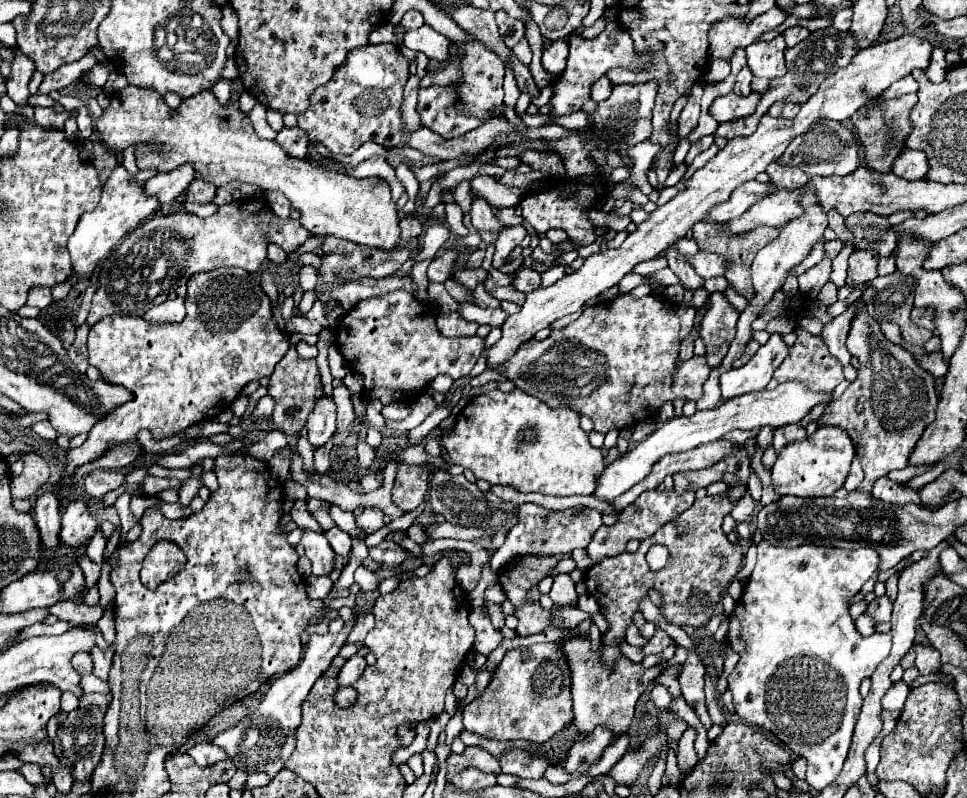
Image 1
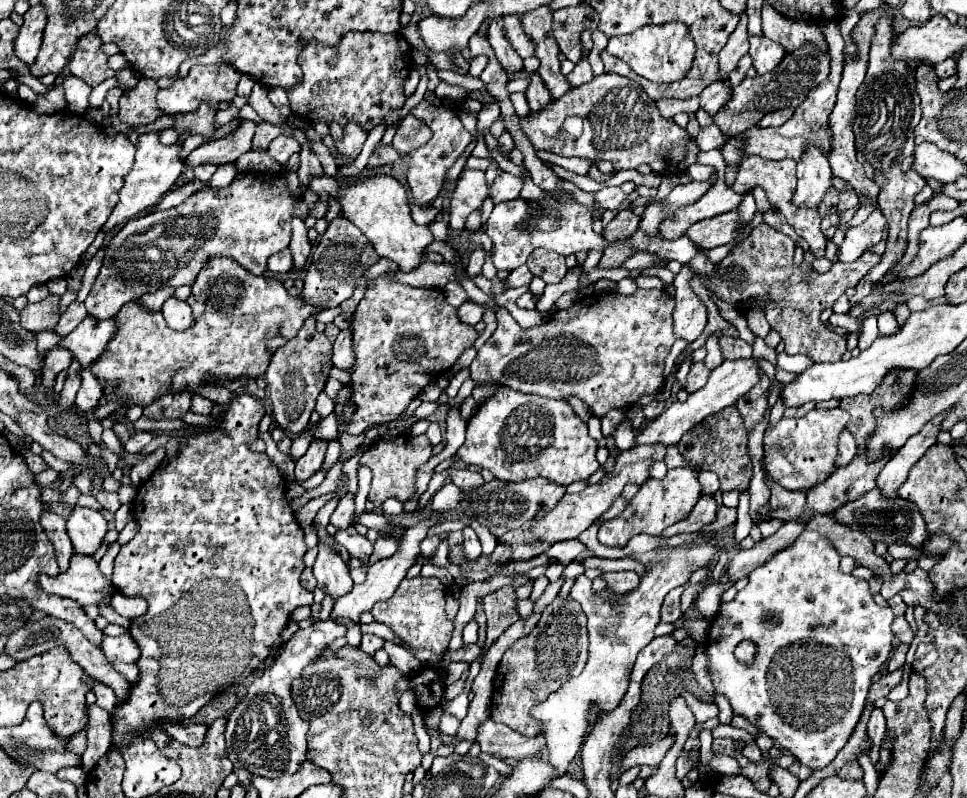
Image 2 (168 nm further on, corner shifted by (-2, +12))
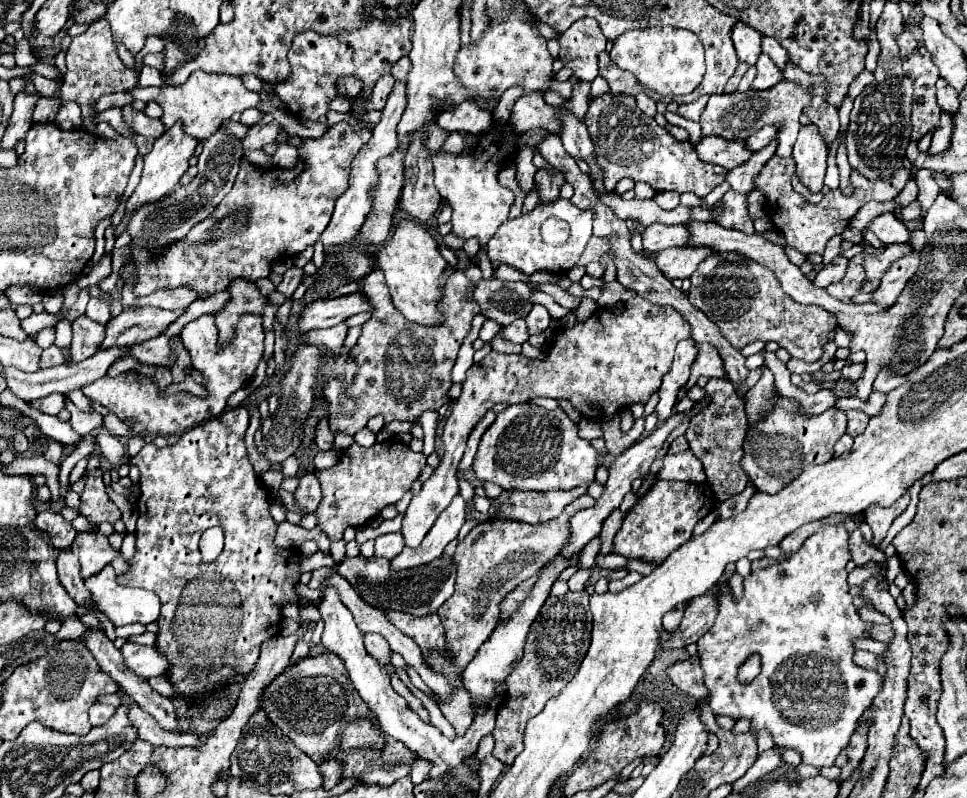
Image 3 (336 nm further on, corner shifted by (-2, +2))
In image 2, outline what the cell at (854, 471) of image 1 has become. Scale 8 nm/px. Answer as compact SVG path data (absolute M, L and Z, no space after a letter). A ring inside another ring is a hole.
M848 430L840 434L838 442L838 466L848 466L856 454L856 442Z

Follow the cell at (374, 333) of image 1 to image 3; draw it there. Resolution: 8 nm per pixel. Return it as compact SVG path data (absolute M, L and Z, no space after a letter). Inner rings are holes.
M374 268L362 284L364 294L372 302L372 318L364 324L364 332L358 344L352 348L352 356L360 366L356 376L356 384L352 388L340 388L340 380L330 380L324 388L324 396L332 408L330 430L336 434L338 430L354 436L360 432L372 416L384 416L386 422L406 420L416 422L426 410L440 410L440 406L448 404L448 390L452 386L452 366L456 362L462 340L472 328L472 318L480 314L480 306L474 302L472 292L476 284L466 278L462 270L456 270L448 276L444 284L444 312L448 312L448 320L440 328L420 328L400 316L394 308L388 286L384 284L384 274ZM346 392L354 400L360 400L360 408L356 408L356 416L340 416L340 408L336 408L338 394Z

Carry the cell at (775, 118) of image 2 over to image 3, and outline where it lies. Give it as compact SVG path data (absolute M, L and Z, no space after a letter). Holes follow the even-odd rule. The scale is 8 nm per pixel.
M764 126L764 128L760 128L756 134L748 136L748 138L744 140L744 144L746 144L748 150L756 152L756 150L764 148L774 136L776 136L776 128L774 128L774 126Z

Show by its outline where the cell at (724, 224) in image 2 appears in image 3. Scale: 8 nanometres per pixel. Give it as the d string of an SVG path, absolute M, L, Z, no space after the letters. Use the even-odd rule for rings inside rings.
M680 246L680 248L666 248L664 252L658 252L654 262L658 270L668 278L690 278L690 274L698 268L702 260L706 260L712 254L708 248L692 248L692 246Z

